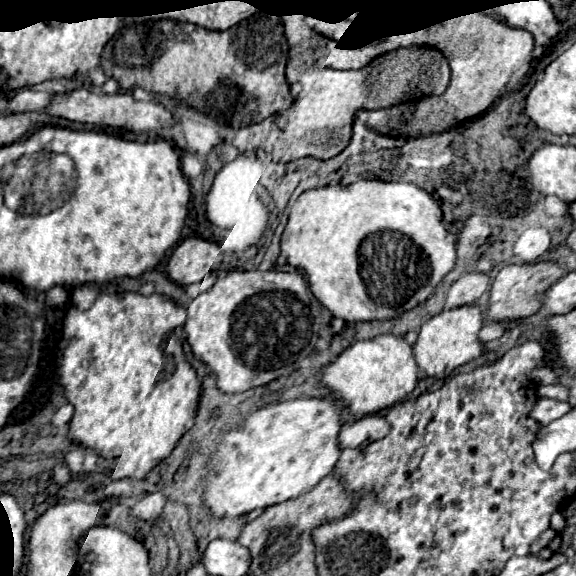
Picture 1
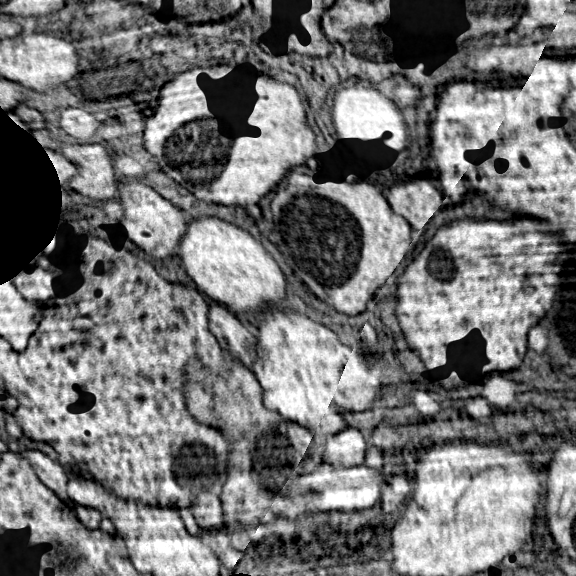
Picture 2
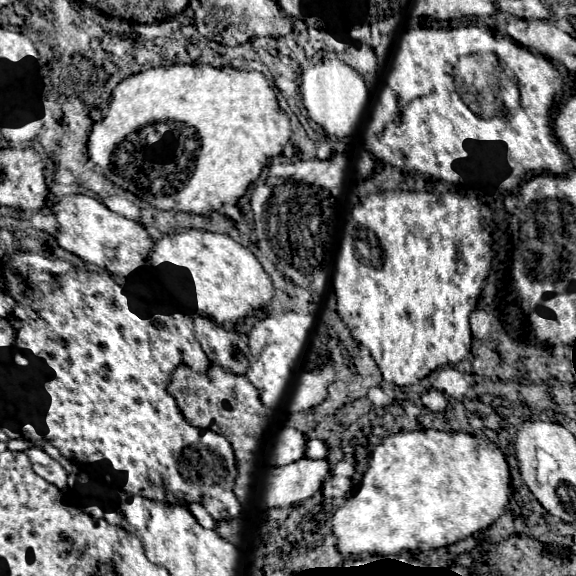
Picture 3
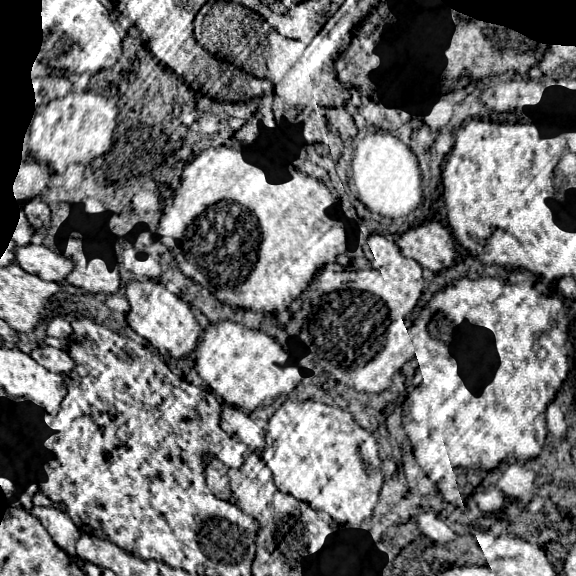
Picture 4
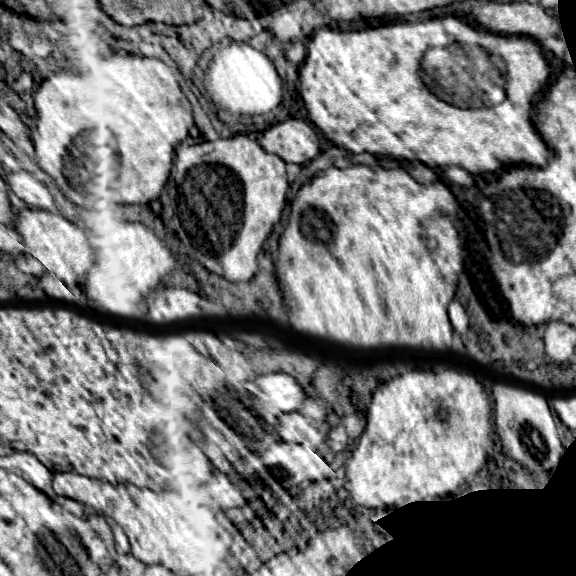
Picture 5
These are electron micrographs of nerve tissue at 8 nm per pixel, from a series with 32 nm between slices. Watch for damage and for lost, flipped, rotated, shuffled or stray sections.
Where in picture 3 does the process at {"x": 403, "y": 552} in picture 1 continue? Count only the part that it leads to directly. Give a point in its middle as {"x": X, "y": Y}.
{"x": 90, "y": 386}

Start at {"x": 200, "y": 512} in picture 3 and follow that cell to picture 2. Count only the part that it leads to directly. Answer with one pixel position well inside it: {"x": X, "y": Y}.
{"x": 190, "y": 523}

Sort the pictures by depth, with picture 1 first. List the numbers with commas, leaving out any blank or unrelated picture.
1, 5, 4, 2, 3

